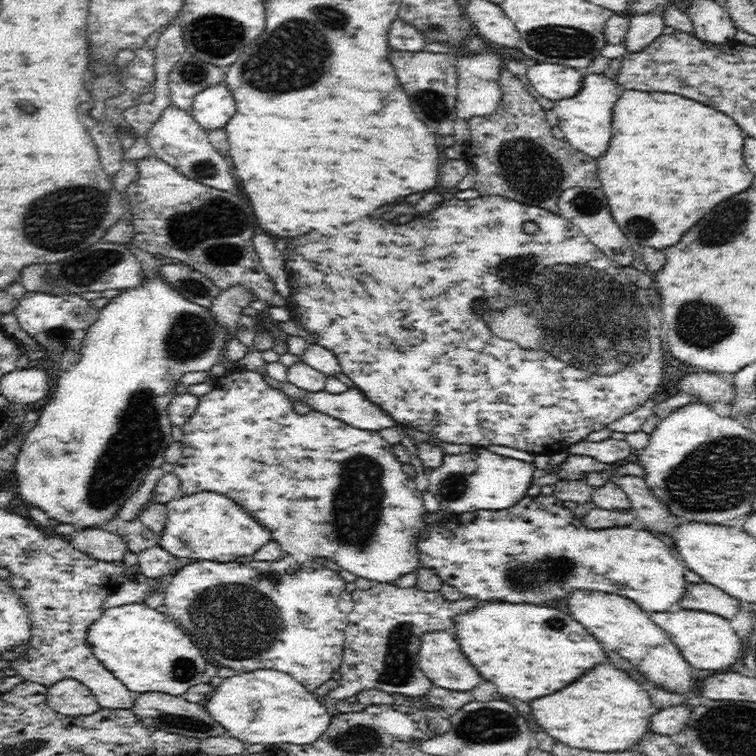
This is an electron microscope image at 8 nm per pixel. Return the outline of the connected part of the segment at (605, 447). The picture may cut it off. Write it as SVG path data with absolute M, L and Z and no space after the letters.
M609 437L602 442L578 442L567 449L569 455L585 455L595 458L598 462L613 465L625 462L632 450L626 440L614 440Z

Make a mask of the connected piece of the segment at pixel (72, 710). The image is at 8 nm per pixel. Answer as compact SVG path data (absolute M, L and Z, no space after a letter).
M64 678L49 686L47 705L62 715L72 717L88 716L101 708L91 690L73 678Z

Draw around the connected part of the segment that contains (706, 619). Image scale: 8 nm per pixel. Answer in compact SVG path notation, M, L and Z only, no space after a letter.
M678 610L678 612L655 612L650 618L660 628L664 628L670 640L680 648L682 656L694 668L718 671L732 666L742 656L742 642L732 630L726 618L716 614L706 614L700 610Z

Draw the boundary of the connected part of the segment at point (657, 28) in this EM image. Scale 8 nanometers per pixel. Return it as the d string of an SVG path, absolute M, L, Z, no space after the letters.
M646 12L646 14L631 15L628 32L623 40L627 52L638 52L644 50L648 44L662 35L665 22L658 12Z

